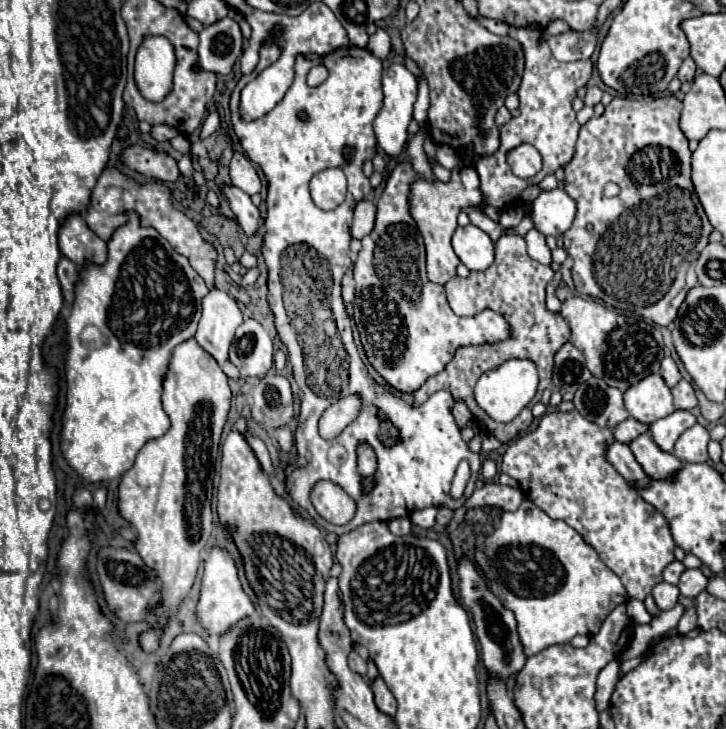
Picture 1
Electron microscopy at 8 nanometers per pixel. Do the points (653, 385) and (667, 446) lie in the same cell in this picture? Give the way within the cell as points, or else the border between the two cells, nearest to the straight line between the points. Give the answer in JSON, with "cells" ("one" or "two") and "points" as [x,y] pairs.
{"cells":"two","points":[[649,425],[652,425],[656,420],[660,420],[660,418],[669,416],[677,409]]}

